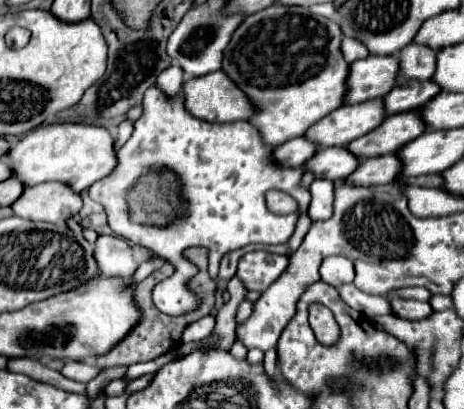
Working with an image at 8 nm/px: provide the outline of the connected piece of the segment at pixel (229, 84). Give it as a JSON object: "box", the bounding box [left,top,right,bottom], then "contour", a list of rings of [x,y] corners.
{"box":[182,72,256,124],"contour":[[[210,72],[206,76],[198,76],[192,78],[188,82],[184,82],[182,88],[184,96],[186,96],[186,110],[206,122],[218,122],[218,124],[226,124],[226,122],[238,122],[238,120],[250,120],[250,116],[254,114],[256,106],[250,102],[250,98],[222,72]]]}

